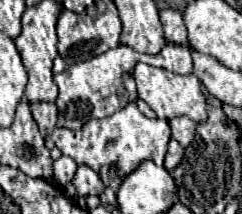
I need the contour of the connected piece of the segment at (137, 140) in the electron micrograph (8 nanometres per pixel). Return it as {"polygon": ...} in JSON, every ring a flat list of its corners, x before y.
{"polygon":[[131,102,119,112,115,112,113,116,107,116,101,120,89,120,89,124,85,124,85,128,81,128,79,132,55,128,51,138,65,156,71,156,77,164,87,164,101,176,105,186,117,190,121,180,129,172,133,172,133,168,137,168,139,162,153,160,157,166,163,164,163,156,165,156,171,132,169,132,167,120,161,120,161,118,151,120,137,108,135,102]]}

